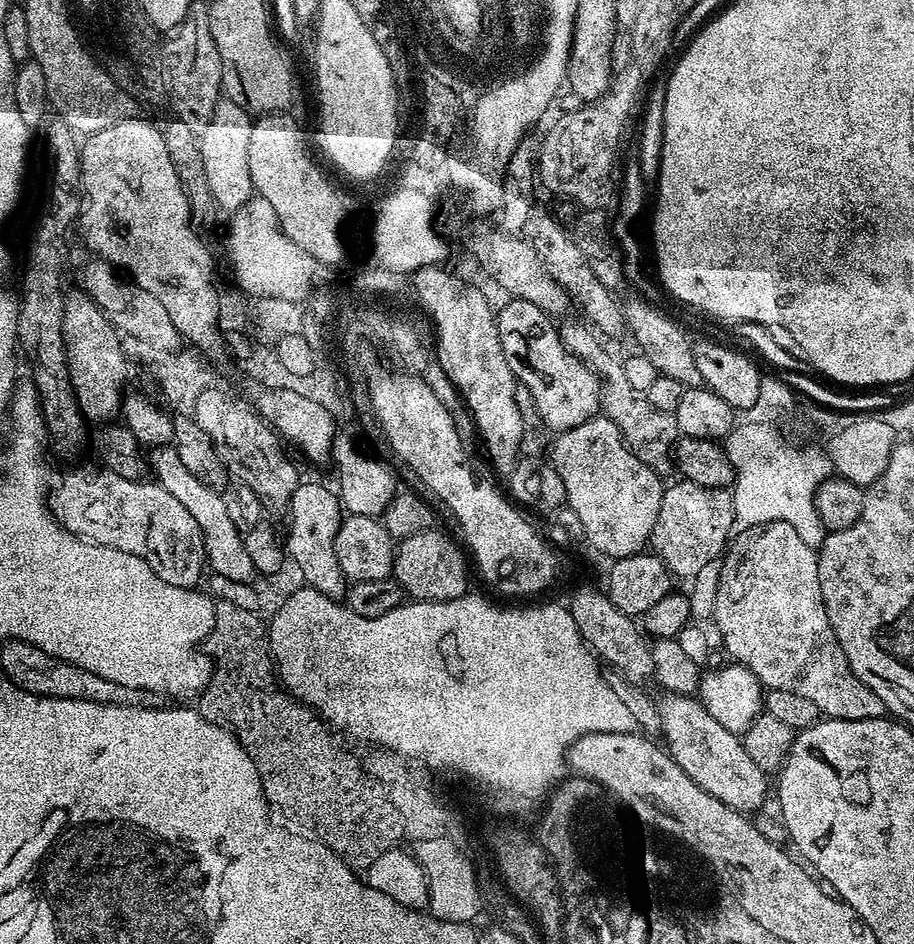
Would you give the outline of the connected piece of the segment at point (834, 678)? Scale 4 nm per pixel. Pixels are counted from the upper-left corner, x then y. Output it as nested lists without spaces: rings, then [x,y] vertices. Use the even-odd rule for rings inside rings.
[[[766,522],[753,528],[745,528],[741,536],[744,536],[741,540],[733,539],[731,541],[730,547],[723,557],[718,578],[718,598],[714,598],[714,610],[712,611],[714,625],[716,624],[725,646],[728,647],[729,654],[732,655],[729,657],[735,663],[743,664],[745,668],[748,668],[760,679],[761,685],[765,689],[791,690],[793,694],[799,694],[802,698],[810,698],[810,702],[814,702],[814,706],[818,706],[818,710],[825,717],[833,720],[885,719],[886,709],[882,698],[878,698],[878,694],[874,694],[874,690],[870,690],[870,686],[866,686],[866,682],[862,682],[862,678],[858,678],[858,674],[854,674],[854,670],[850,670],[850,662],[846,662],[846,654],[842,654],[842,646],[830,626],[830,618],[826,614],[826,606],[822,602],[822,586],[818,582],[817,549],[806,546],[806,542],[802,542],[798,530],[794,530],[794,526],[790,526],[790,522]]]

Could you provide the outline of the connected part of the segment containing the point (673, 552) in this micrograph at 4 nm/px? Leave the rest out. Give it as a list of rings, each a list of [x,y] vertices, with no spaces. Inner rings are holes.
[[[683,478],[677,479],[677,481],[677,484],[669,483],[665,487],[662,510],[658,510],[658,522],[654,522],[650,548],[654,555],[665,564],[673,577],[691,578],[698,574],[698,570],[702,570],[702,566],[706,566],[706,562],[720,560],[725,555],[730,544],[730,537],[733,535],[731,532],[734,532],[736,515],[729,489],[698,486]]]

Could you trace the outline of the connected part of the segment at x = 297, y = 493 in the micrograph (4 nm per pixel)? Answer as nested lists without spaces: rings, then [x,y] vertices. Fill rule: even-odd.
[[[301,482],[292,491],[292,500],[288,503],[288,536],[286,532],[286,556],[296,563],[300,576],[307,587],[326,594],[326,598],[343,601],[350,587],[345,579],[342,567],[339,566],[335,553],[335,539],[342,519],[342,505],[339,495],[324,484]]]

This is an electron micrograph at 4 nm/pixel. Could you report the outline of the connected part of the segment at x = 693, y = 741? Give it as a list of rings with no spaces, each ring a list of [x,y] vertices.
[[[665,691],[662,696],[658,700],[660,708],[659,735],[664,736],[663,743],[672,760],[678,762],[678,766],[682,766],[682,770],[686,770],[689,778],[698,786],[702,786],[702,790],[706,790],[706,794],[714,794],[714,798],[718,798],[718,802],[726,802],[726,806],[730,806],[736,812],[753,814],[752,812],[758,811],[763,806],[768,792],[770,796],[769,777],[762,770],[758,770],[758,766],[751,760],[750,754],[746,754],[743,739],[737,733],[726,730],[726,726],[722,726],[722,722],[718,722],[718,718],[714,718],[714,714],[710,714],[710,710],[706,710],[695,695],[680,695]]]

